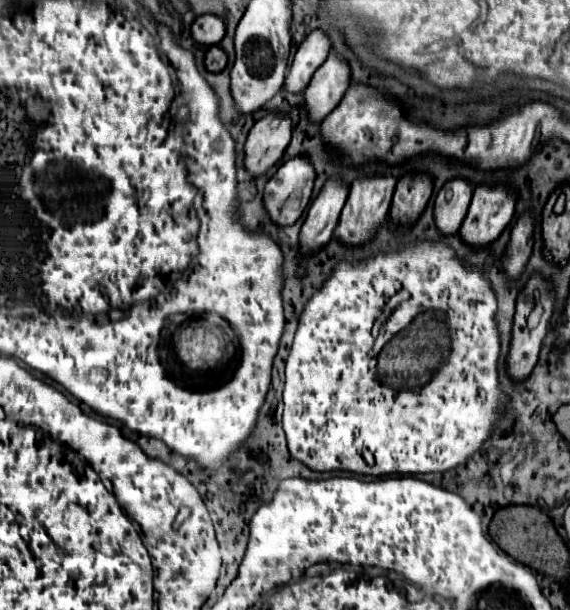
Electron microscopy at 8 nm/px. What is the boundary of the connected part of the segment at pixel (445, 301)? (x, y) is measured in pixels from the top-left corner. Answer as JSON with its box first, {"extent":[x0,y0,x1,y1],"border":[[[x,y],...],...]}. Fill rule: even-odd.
{"extent":[283,243,507,475],"border":[[[405,243],[401,249],[394,252],[380,252],[377,257],[365,261],[365,263],[339,263],[333,271],[333,275],[325,281],[323,289],[315,291],[313,297],[309,299],[309,303],[305,305],[305,311],[301,315],[301,323],[299,323],[299,329],[295,333],[295,341],[293,341],[293,349],[291,349],[291,355],[287,359],[287,369],[285,369],[285,375],[287,375],[287,381],[285,381],[285,391],[283,391],[283,403],[285,403],[285,411],[283,411],[283,430],[286,435],[287,446],[289,453],[301,461],[303,465],[307,465],[311,471],[319,471],[319,473],[325,473],[325,471],[351,471],[351,473],[361,473],[361,475],[419,475],[419,473],[445,473],[461,463],[465,463],[475,451],[479,451],[479,447],[483,445],[483,441],[489,439],[491,435],[491,423],[497,421],[503,413],[501,413],[501,405],[507,403],[507,397],[499,391],[497,387],[497,357],[499,357],[499,331],[497,331],[497,323],[495,323],[495,311],[497,311],[497,301],[495,301],[495,295],[487,283],[487,279],[483,277],[483,273],[477,269],[477,267],[471,267],[471,265],[465,265],[461,263],[455,253],[443,245],[443,243]],[[399,289],[407,289],[411,291],[411,299],[401,303],[395,313],[383,323],[381,327],[381,333],[377,339],[373,339],[371,335],[371,327],[375,323],[375,319],[381,315],[385,303],[399,291]],[[425,311],[431,311],[437,313],[437,311],[443,311],[445,315],[441,317],[441,321],[449,327],[449,349],[445,351],[443,355],[443,361],[439,363],[439,367],[435,369],[435,375],[433,379],[421,387],[421,389],[411,389],[411,391],[395,391],[391,389],[389,385],[383,385],[377,381],[377,357],[381,353],[381,349],[399,333],[405,329],[405,323],[409,323],[409,319],[413,319],[413,315],[419,315],[419,313],[425,313]],[[363,447],[367,447],[373,455],[375,455],[375,465],[367,465],[361,451]]]}

